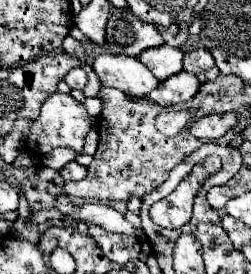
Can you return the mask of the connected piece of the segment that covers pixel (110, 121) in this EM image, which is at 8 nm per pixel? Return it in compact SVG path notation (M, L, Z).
M105 87L101 89L99 99L103 101L103 111L97 117L99 147L87 167L87 177L81 181L65 181L65 193L69 197L95 201L127 201L133 193L143 197L157 189L169 177L169 171L201 145L201 141L189 133L189 125L175 137L161 135L155 129L155 117L163 107L149 99L129 101L125 93Z

